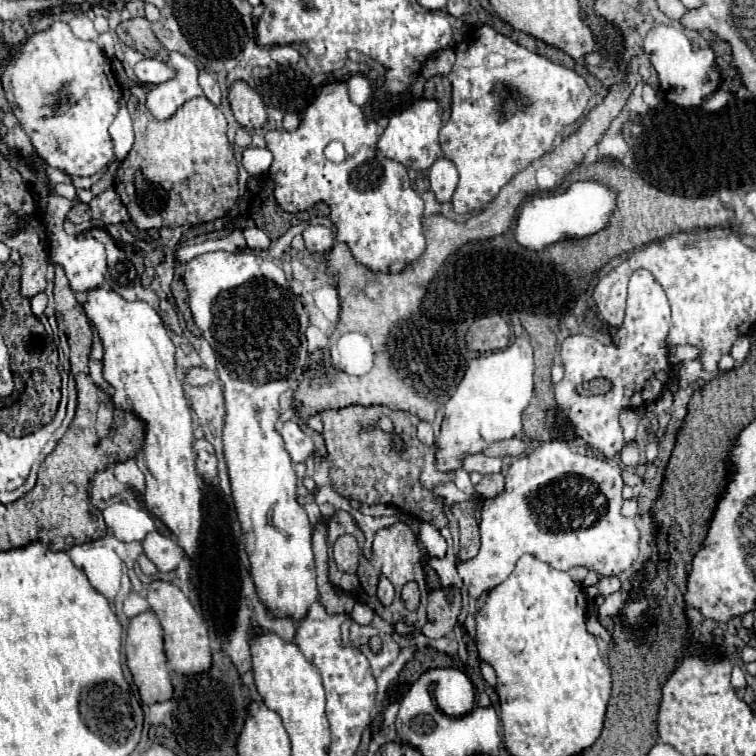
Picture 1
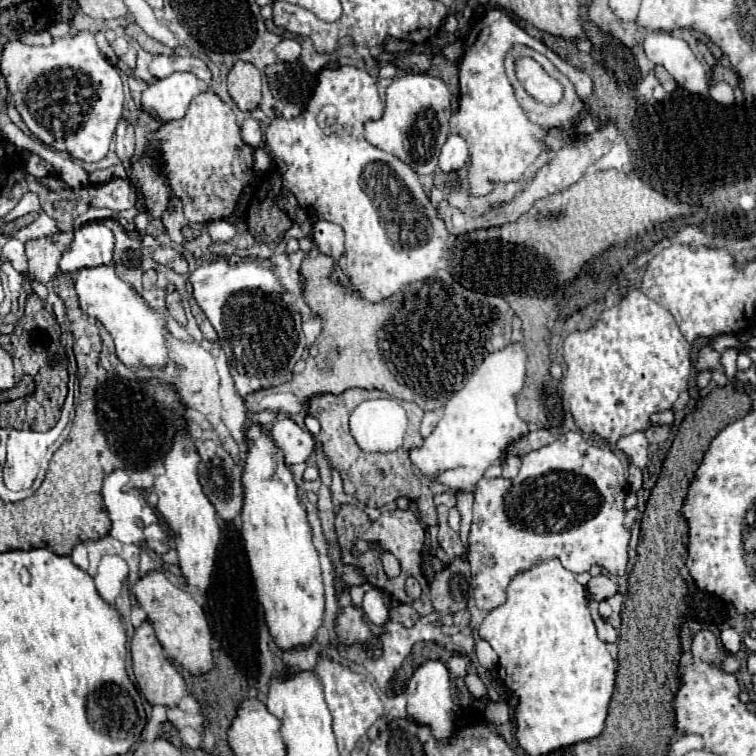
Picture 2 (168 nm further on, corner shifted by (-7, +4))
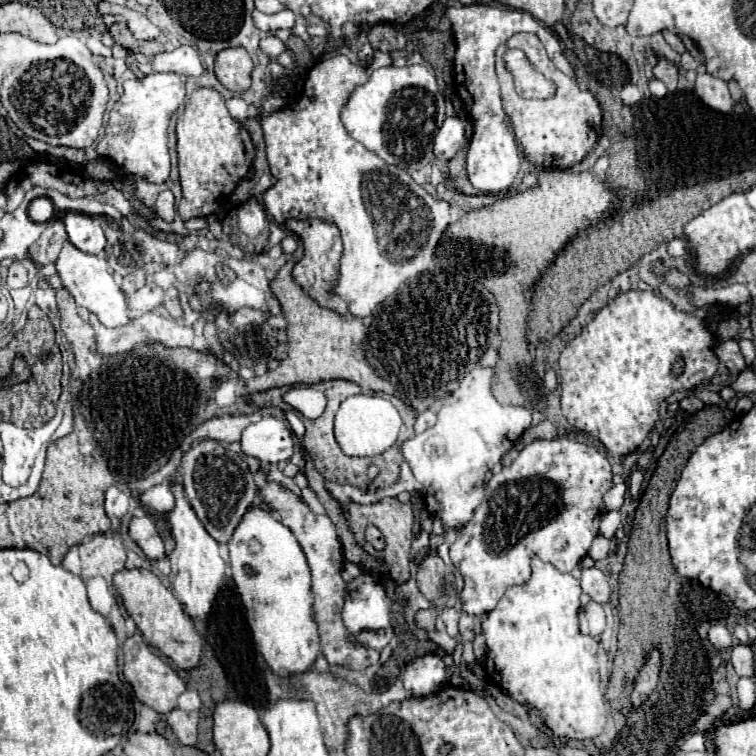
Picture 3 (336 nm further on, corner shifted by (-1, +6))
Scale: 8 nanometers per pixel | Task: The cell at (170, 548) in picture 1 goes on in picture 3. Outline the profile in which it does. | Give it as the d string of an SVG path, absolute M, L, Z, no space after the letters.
M147 514L133 516L133 520L129 524L129 536L133 538L133 542L137 542L137 546L145 552L147 558L151 558L151 560L165 558L165 546L163 546L163 540L161 540L151 516L147 516Z

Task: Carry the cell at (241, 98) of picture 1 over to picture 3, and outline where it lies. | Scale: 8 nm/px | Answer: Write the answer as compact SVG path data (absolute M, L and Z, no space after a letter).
M225 48L215 56L215 76L231 92L239 94L251 86L253 62L245 48Z

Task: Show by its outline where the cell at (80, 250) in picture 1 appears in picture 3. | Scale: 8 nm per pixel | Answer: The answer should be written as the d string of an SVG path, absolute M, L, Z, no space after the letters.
M67 210L67 212L61 214L61 220L63 220L65 228L67 228L69 240L79 250L89 252L89 254L103 254L105 234L103 234L101 224L93 216Z

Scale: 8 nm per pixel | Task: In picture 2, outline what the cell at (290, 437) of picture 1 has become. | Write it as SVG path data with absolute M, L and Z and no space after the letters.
M279 416L271 428L271 436L285 454L285 462L299 464L309 458L315 448L315 440L309 430L299 428L289 416Z

